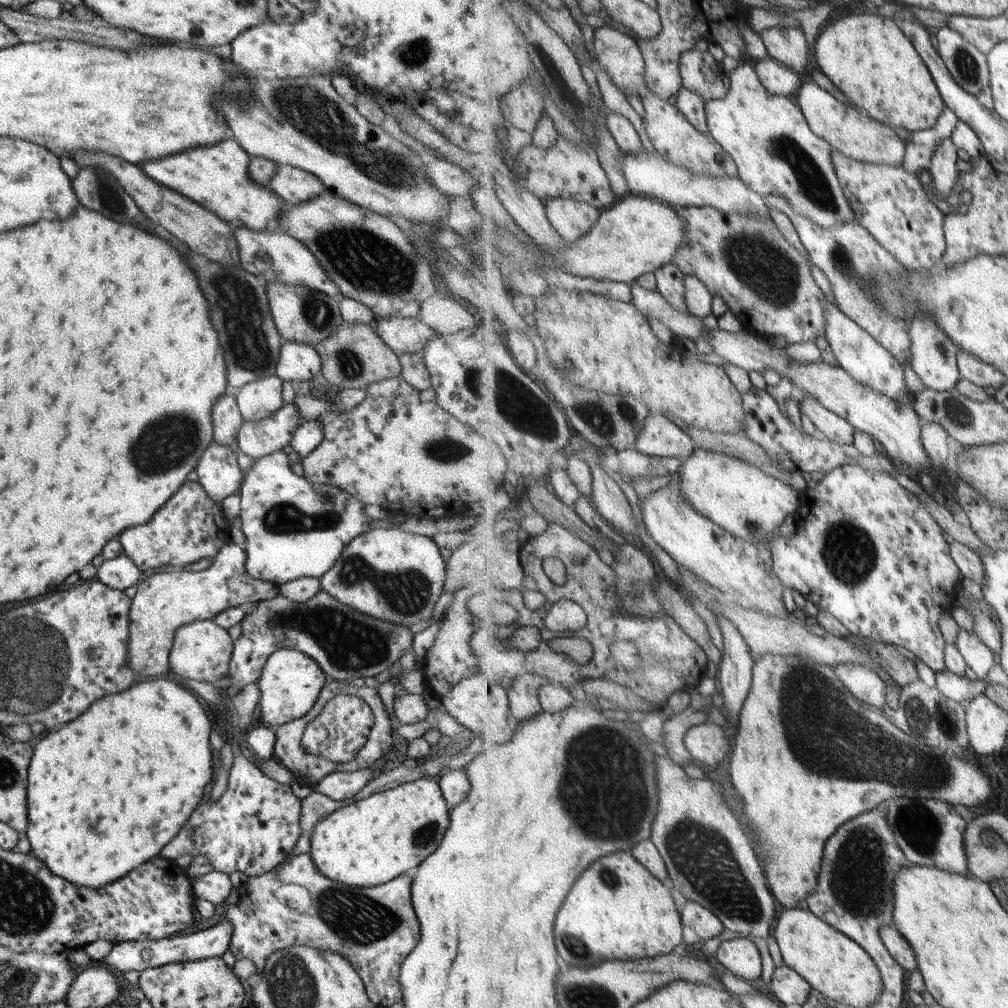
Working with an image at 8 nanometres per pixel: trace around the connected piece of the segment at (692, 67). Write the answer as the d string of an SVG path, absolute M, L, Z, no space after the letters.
M687 51L681 60L684 88L699 95L706 103L722 99L731 88L729 74L708 51Z

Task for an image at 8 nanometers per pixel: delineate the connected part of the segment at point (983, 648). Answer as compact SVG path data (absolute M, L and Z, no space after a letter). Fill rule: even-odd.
M961 629L959 640L956 641L956 647L961 651L968 666L975 672L979 679L987 677L991 669L996 666L995 654L977 636L974 630L966 632L964 629Z

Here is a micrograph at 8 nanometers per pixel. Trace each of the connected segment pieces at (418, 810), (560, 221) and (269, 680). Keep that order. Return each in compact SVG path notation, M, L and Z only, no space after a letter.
M422 777L334 810L311 831L309 854L316 870L328 879L351 887L375 887L427 858L437 848L447 820L436 779Z
M554 198L545 202L546 213L564 242L576 243L599 222L601 211L589 203L572 198Z
M287 648L273 651L264 662L257 680L260 690L256 710L257 722L277 728L302 717L312 704L315 704L319 691L327 679L319 665L302 652Z

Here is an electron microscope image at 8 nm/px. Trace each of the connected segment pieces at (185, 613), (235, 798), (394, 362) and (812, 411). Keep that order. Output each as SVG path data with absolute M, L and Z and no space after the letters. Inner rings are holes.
M229 542L201 566L141 577L128 610L127 668L138 676L165 676L169 674L168 654L172 638L180 626L193 621L213 619L227 607L247 607L253 602L273 599L279 594L277 585L246 573L245 559L244 548Z
M235 741L231 742L233 760L228 770L226 787L217 802L198 805L183 823L179 832L160 850L162 857L173 859L183 854L195 857L203 855L211 863L212 870L231 874L234 870L245 872L247 878L267 872L283 861L291 852L298 839L298 818L300 800L296 798L287 784L277 783L264 775L246 755L244 749Z
M343 321L330 337L314 347L321 359L321 374L329 386L365 391L371 383L400 376L400 364L395 354L367 325L352 325Z
M795 391L794 398L797 399L801 411L809 416L826 439L843 446L854 444L854 434L857 430L848 420L828 409L820 400L803 392Z

